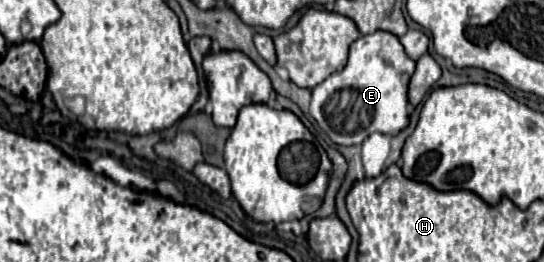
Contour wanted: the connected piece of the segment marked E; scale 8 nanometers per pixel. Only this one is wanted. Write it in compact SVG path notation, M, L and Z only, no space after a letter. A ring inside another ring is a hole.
M374 32L360 36L350 46L346 66L312 90L310 116L340 146L362 144L374 132L394 136L408 126L406 88L414 74L414 64L394 34Z

